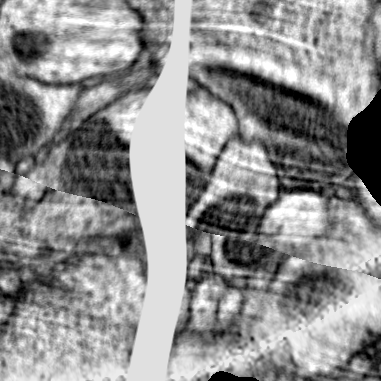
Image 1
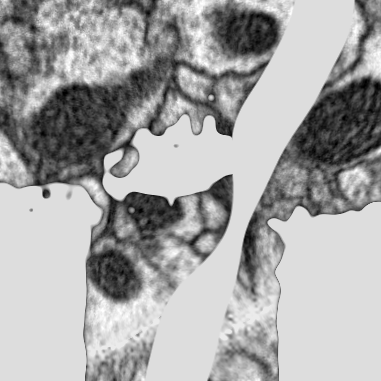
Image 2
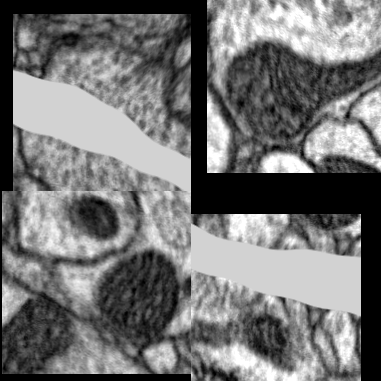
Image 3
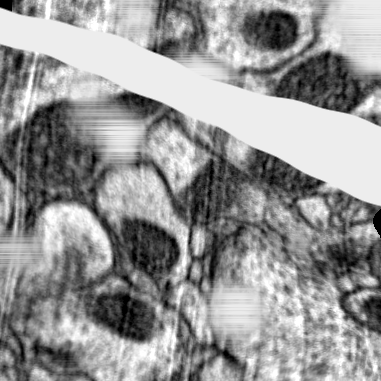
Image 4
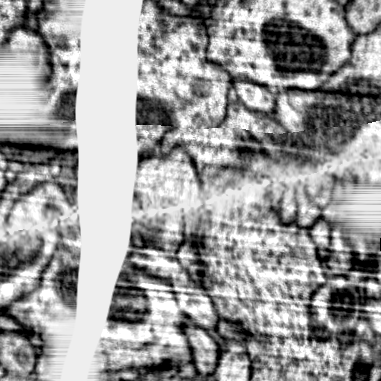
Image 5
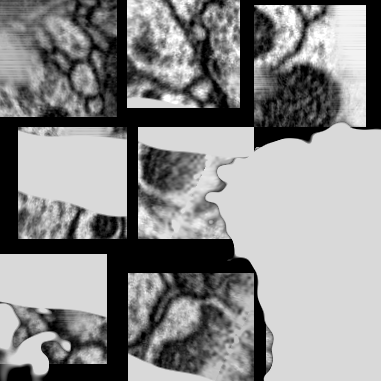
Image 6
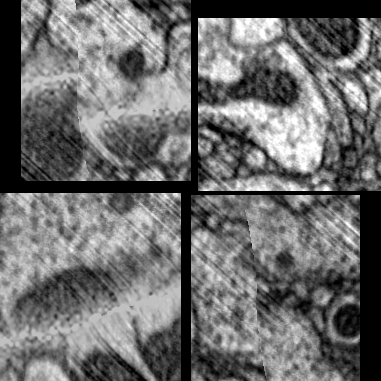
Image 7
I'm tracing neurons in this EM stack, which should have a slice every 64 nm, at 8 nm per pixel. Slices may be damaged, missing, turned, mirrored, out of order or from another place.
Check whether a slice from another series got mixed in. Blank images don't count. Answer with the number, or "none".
none

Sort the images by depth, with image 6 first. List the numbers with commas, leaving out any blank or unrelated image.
6, 5, 2, 4, 3, 1, 7

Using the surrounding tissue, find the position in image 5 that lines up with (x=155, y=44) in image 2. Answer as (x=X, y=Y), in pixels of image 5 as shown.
(x=217, y=55)

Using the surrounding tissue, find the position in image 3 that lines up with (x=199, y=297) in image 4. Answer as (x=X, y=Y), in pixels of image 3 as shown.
(x=348, y=325)

